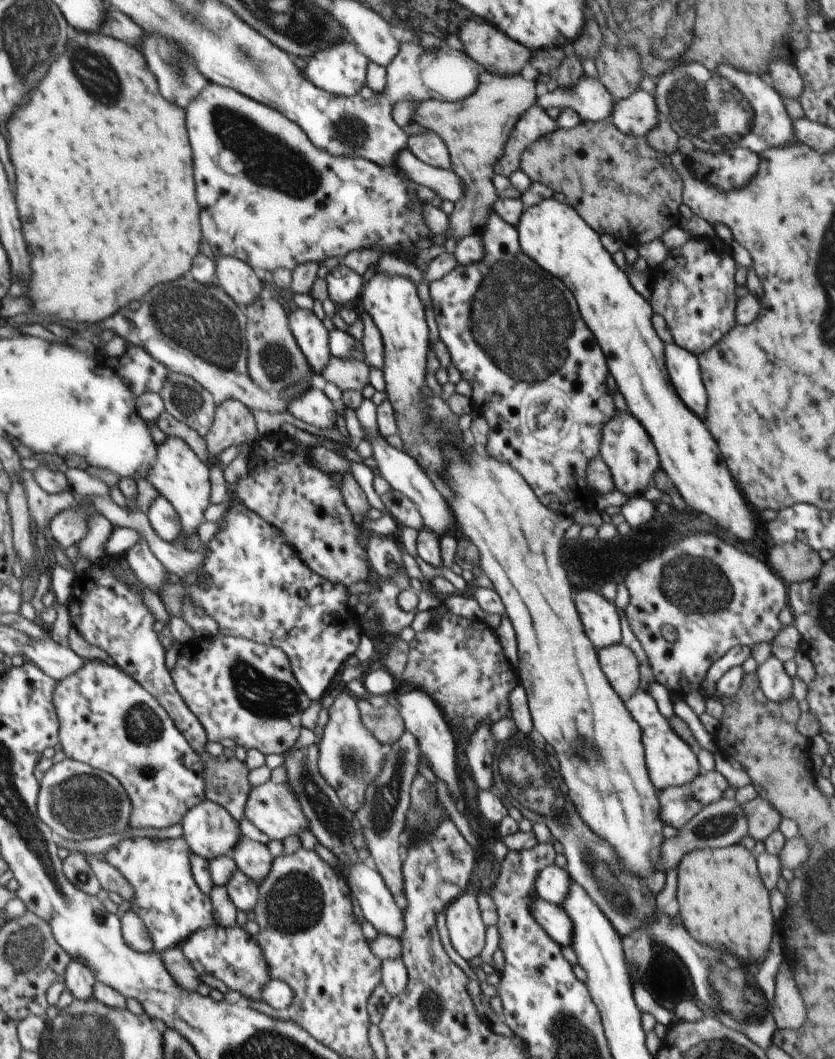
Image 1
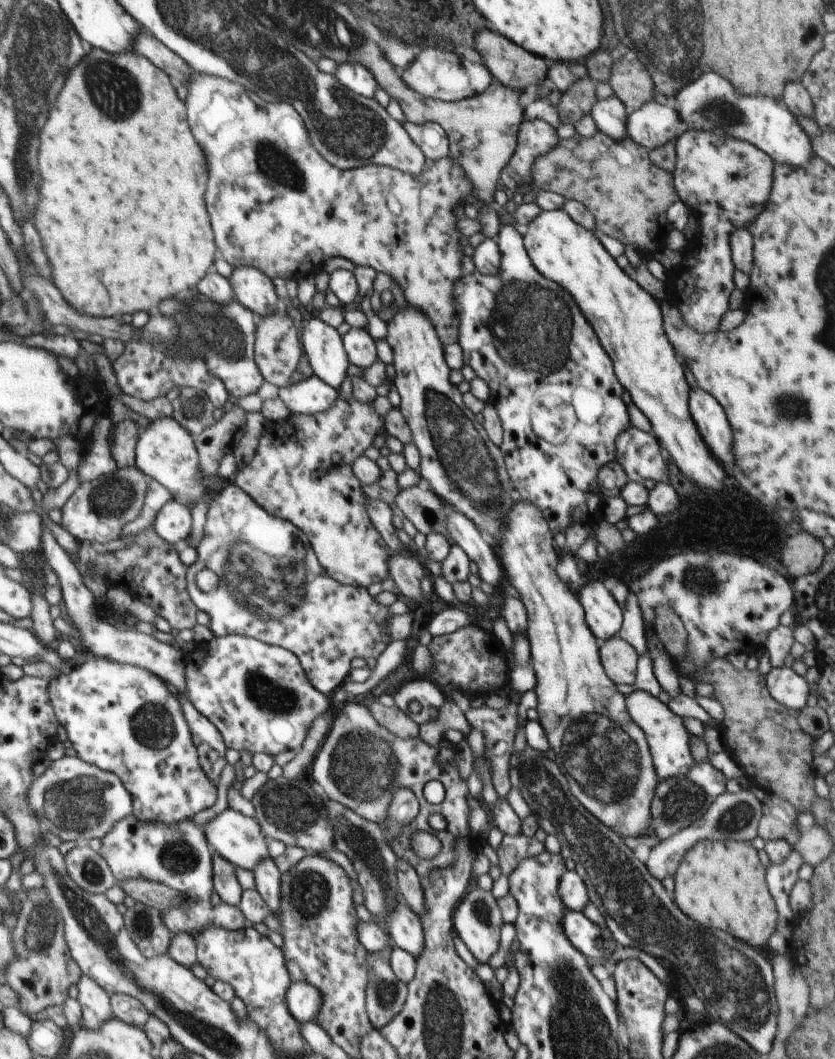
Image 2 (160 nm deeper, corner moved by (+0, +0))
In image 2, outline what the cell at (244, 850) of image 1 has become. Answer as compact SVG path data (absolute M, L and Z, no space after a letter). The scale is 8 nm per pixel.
M264 859L254 871L256 890L275 916L281 910L281 874L273 859Z

